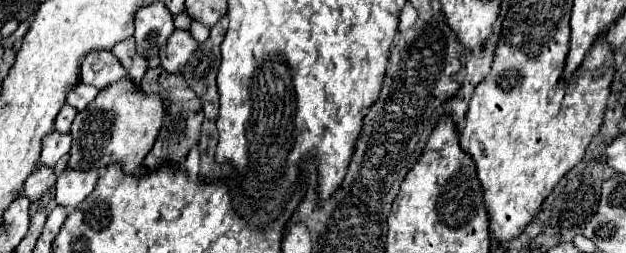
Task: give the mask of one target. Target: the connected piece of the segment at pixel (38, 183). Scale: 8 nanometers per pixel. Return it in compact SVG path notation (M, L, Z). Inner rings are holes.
M68 156L60 158L60 162L56 162L56 166L50 166L50 168L40 166L38 170L34 170L32 176L24 182L24 194L26 194L26 198L30 198L30 200L40 200L42 194L54 186L58 174L60 174L66 166L68 166Z

